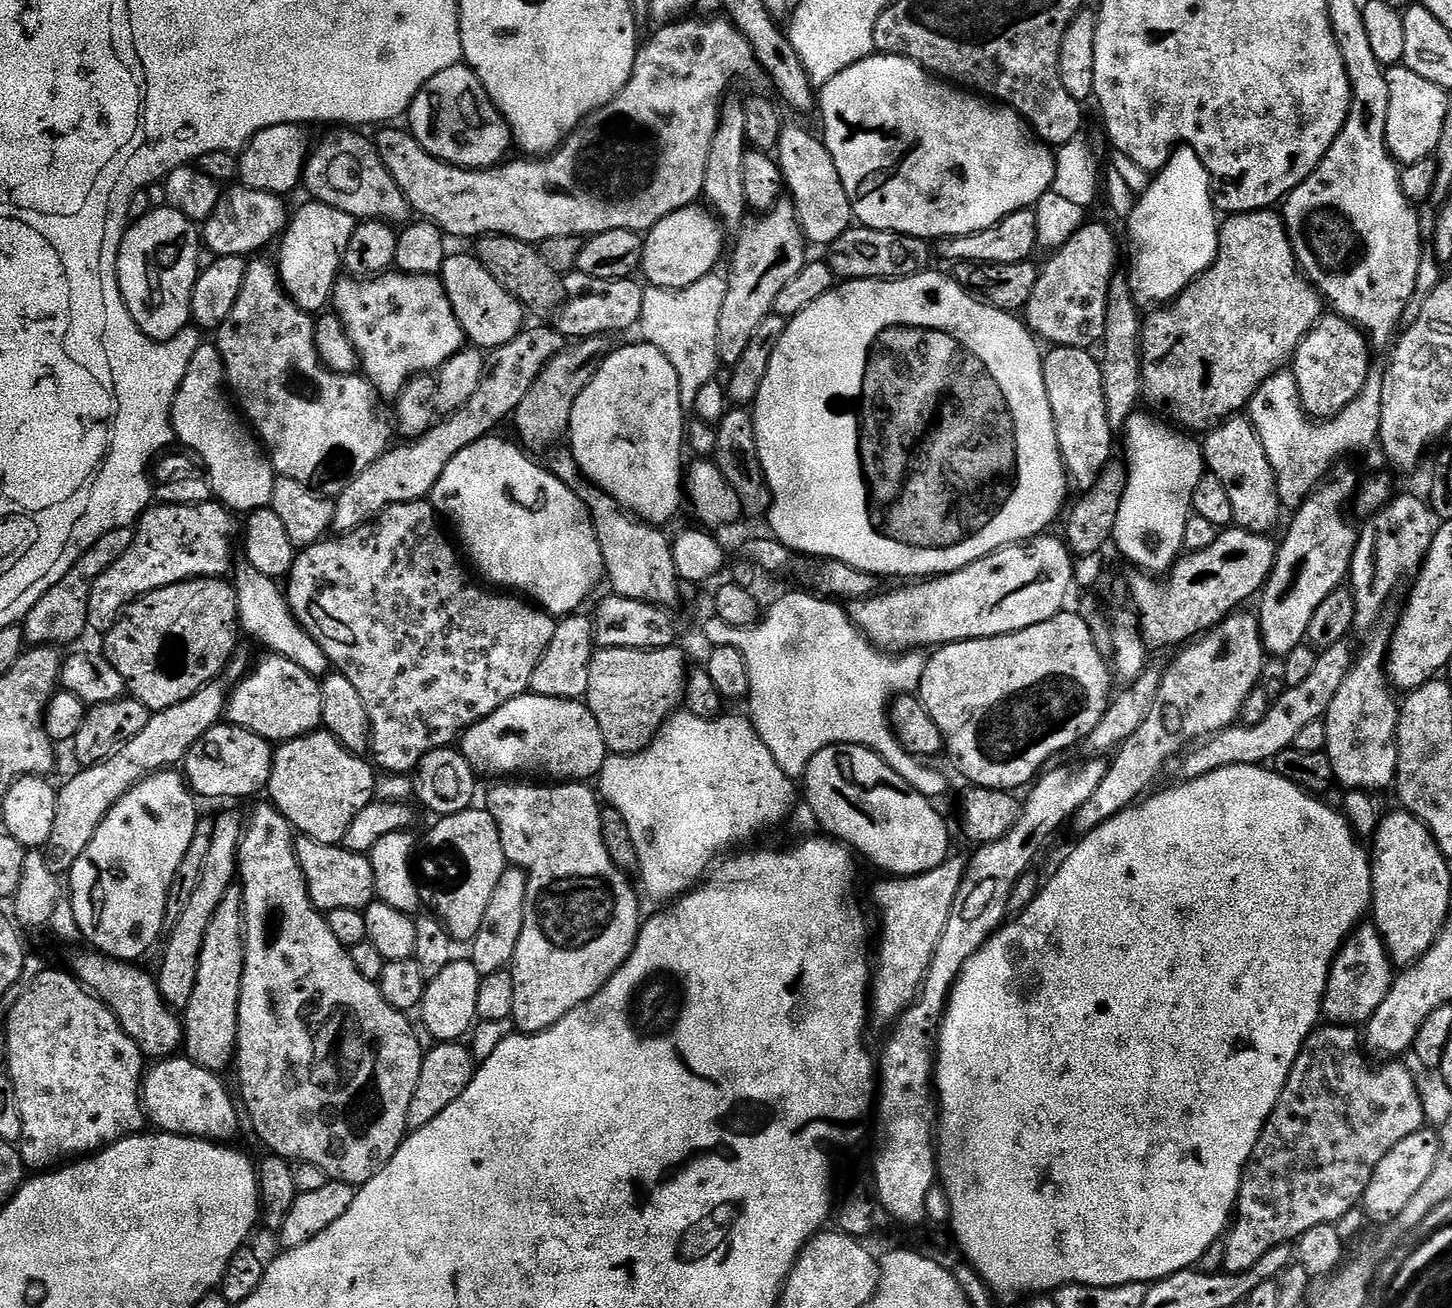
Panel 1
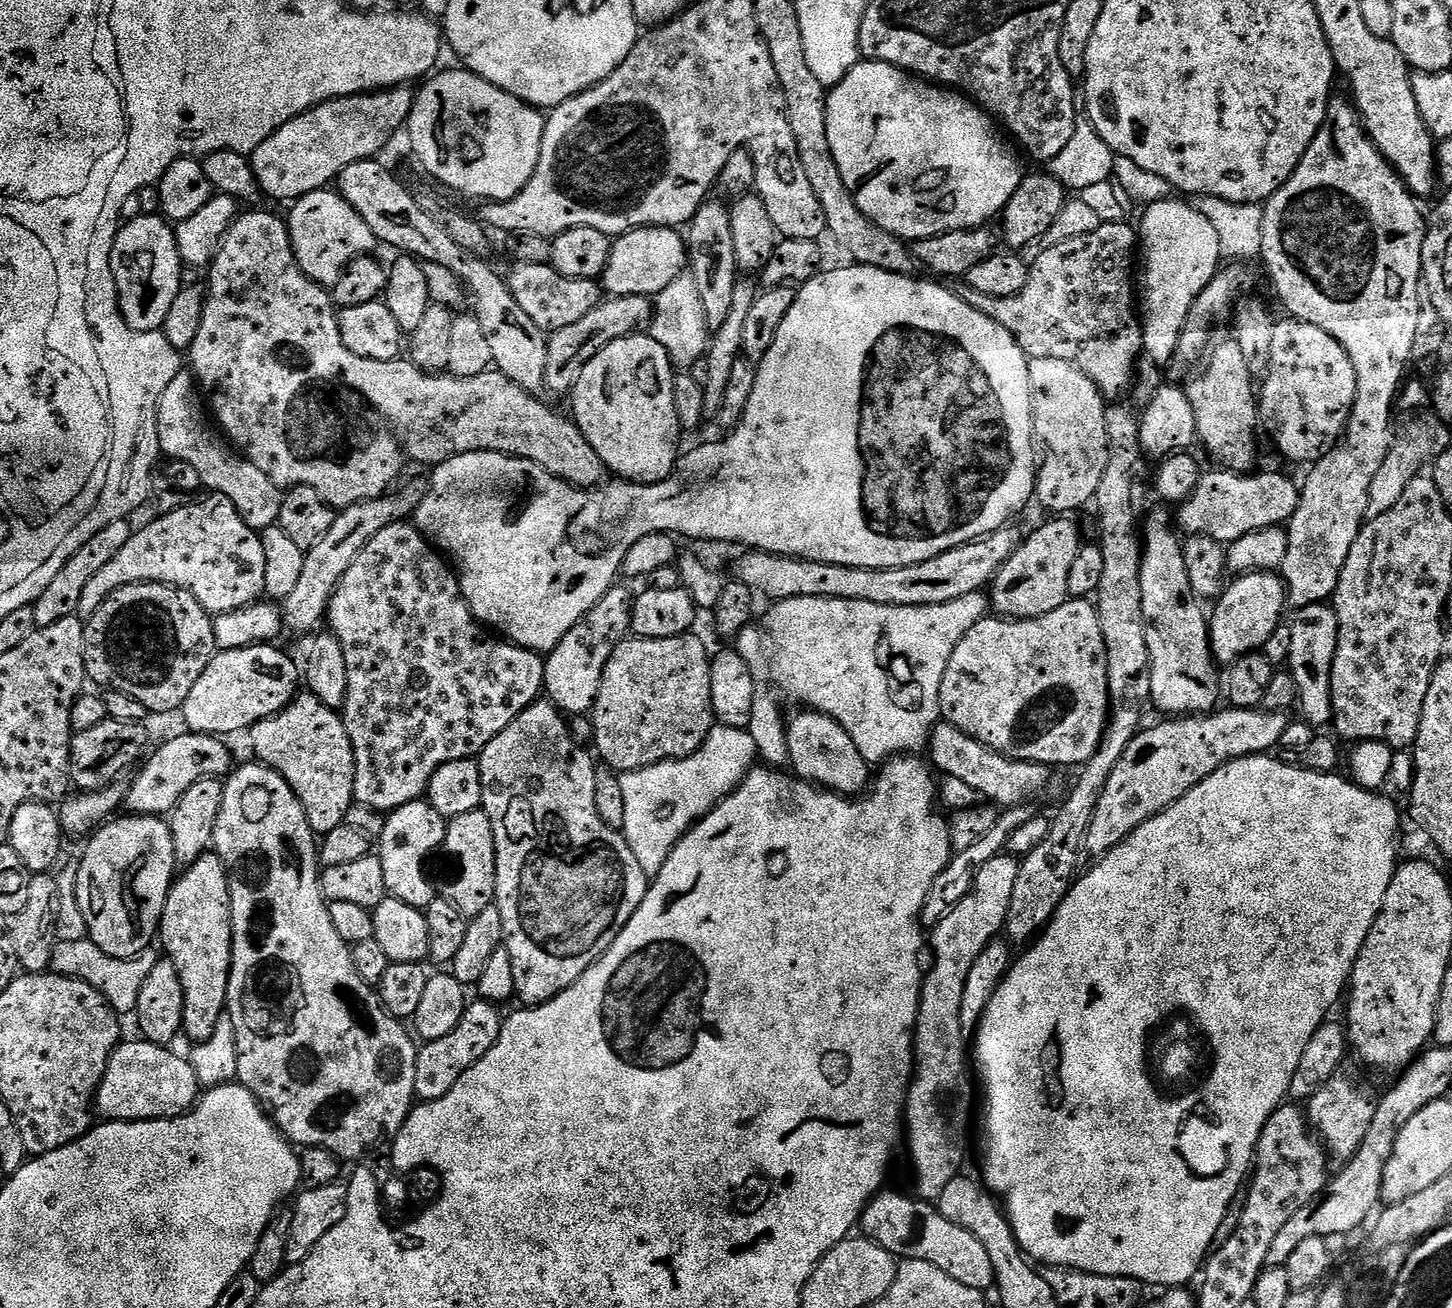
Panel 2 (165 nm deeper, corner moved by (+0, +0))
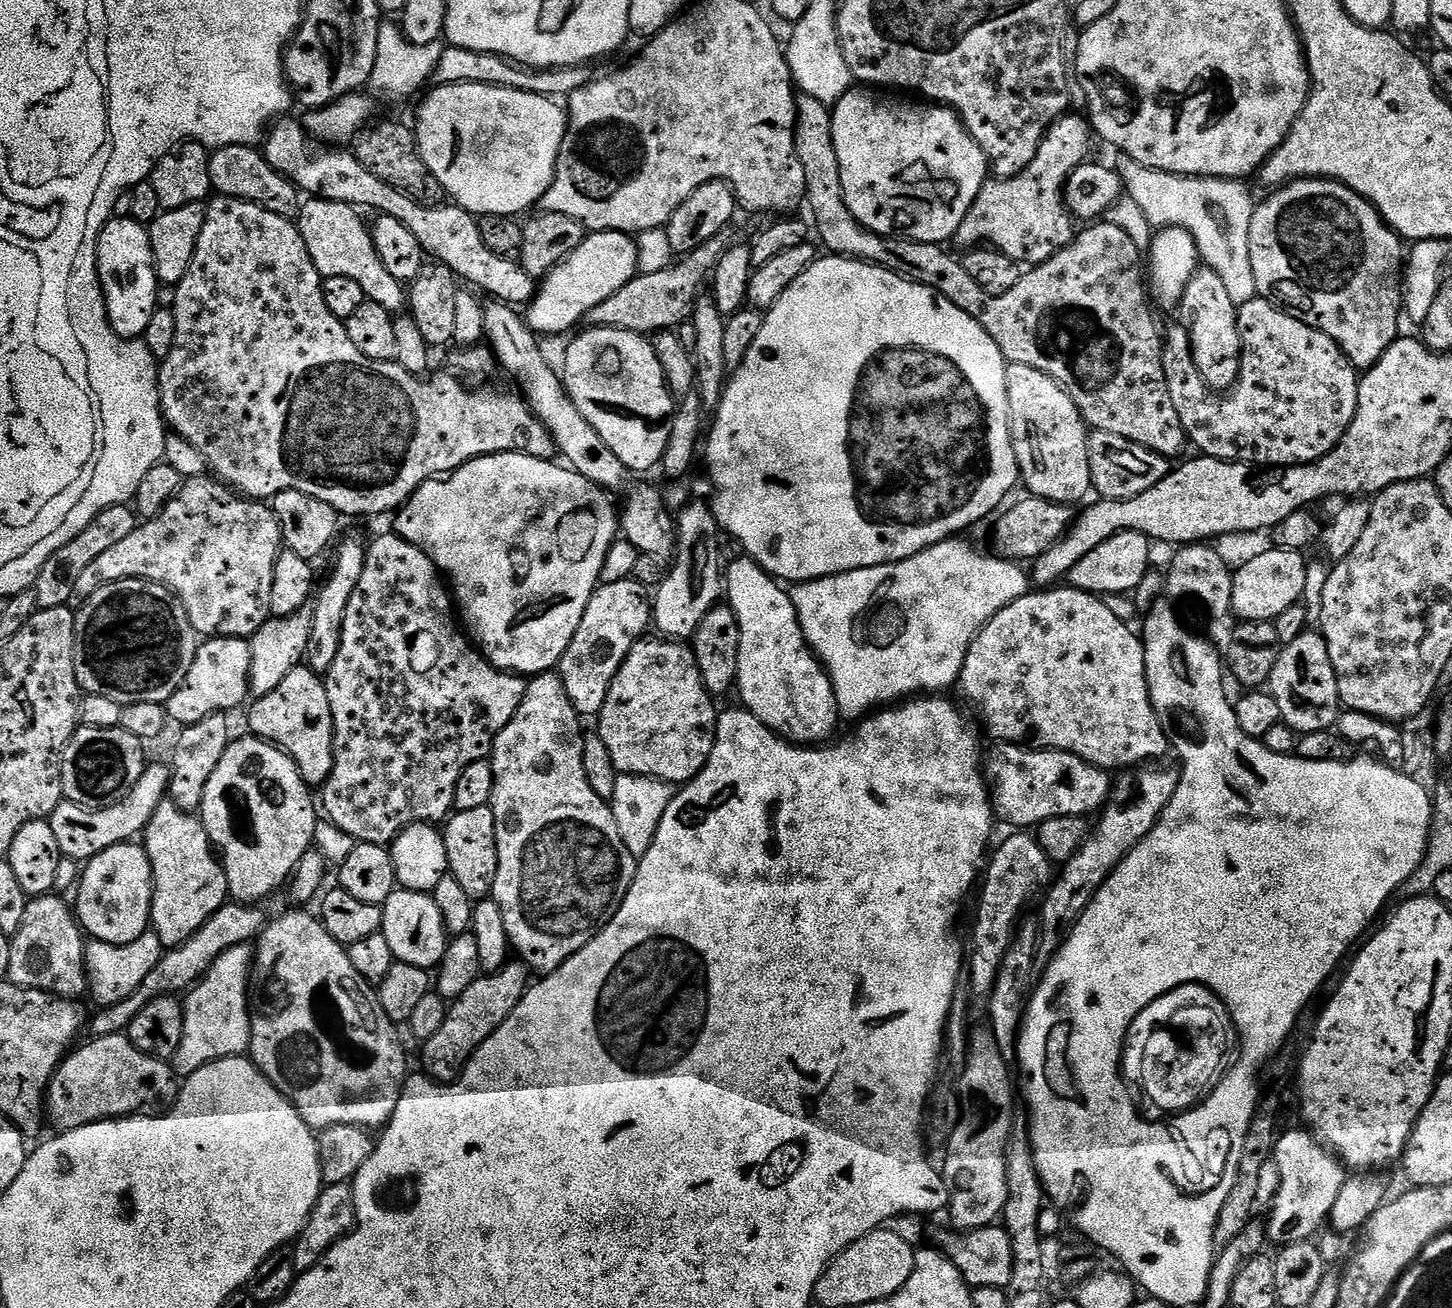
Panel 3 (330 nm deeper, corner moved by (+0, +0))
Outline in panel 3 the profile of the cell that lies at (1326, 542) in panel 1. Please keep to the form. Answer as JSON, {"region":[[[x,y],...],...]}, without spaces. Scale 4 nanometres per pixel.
{"region":[[[1309,178],[1307,180],[1293,180],[1283,188],[1275,189],[1269,200],[1260,200],[1256,206],[1256,213],[1250,226],[1250,266],[1254,266],[1254,282],[1256,295],[1261,300],[1269,300],[1277,308],[1288,312],[1294,318],[1306,322],[1306,326],[1314,326],[1322,330],[1346,354],[1346,358],[1357,370],[1374,368],[1376,363],[1386,354],[1386,350],[1401,335],[1400,320],[1402,322],[1402,309],[1404,306],[1404,290],[1402,277],[1405,275],[1406,244],[1405,241],[1392,228],[1384,223],[1380,211],[1374,205],[1362,198],[1354,190],[1336,180],[1323,178]]]}

